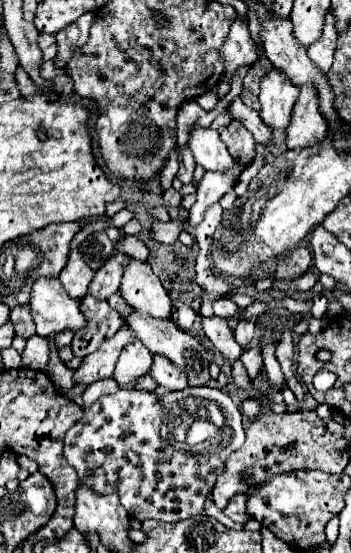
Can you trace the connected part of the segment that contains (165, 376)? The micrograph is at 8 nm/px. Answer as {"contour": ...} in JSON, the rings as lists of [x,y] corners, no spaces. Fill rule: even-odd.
{"contour":[[[155,355],[153,359],[153,367],[149,369],[149,375],[161,385],[167,387],[171,391],[179,391],[187,387],[187,379],[185,373],[177,367],[173,367],[173,363],[169,363],[169,359],[165,359],[163,355]]]}

